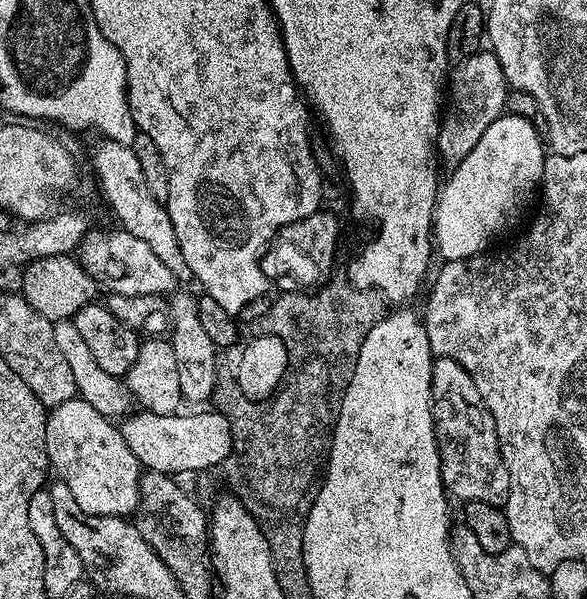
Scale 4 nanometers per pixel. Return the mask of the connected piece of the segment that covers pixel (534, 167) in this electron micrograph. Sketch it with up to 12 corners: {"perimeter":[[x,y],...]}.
{"perimeter":[[504,113],[442,184],[433,243],[484,254],[526,213],[545,143]]}

